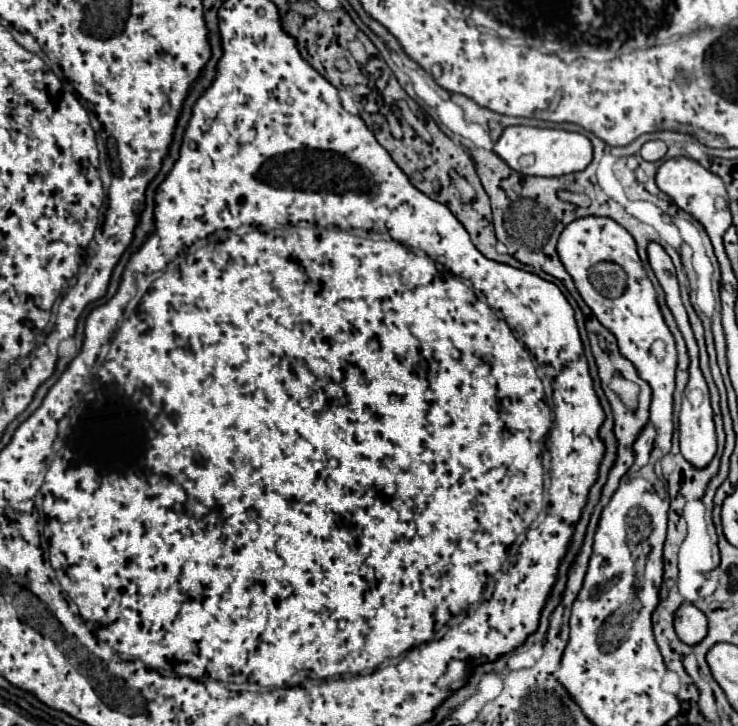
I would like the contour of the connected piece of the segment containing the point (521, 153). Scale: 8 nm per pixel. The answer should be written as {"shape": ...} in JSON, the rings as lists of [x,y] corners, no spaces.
{"shape":[[[508,126],[500,140],[494,144],[494,152],[516,172],[530,176],[562,176],[580,172],[592,162],[594,154],[592,142],[584,134],[534,126]]]}

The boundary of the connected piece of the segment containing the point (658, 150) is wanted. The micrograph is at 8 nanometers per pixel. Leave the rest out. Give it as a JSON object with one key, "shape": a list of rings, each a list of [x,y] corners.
{"shape":[[[650,140],[650,142],[646,142],[644,146],[642,146],[642,150],[640,150],[640,156],[644,158],[644,160],[648,160],[648,162],[656,162],[656,160],[660,160],[664,154],[666,154],[666,144],[662,142],[662,140]]]}

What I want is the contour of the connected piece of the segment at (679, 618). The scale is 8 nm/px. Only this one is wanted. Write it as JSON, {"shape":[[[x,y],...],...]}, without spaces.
{"shape":[[[682,604],[676,612],[674,618],[674,628],[678,638],[688,644],[688,646],[696,646],[698,642],[702,642],[702,638],[706,638],[708,634],[708,620],[704,616],[704,612],[700,612],[696,606],[692,604]]]}

